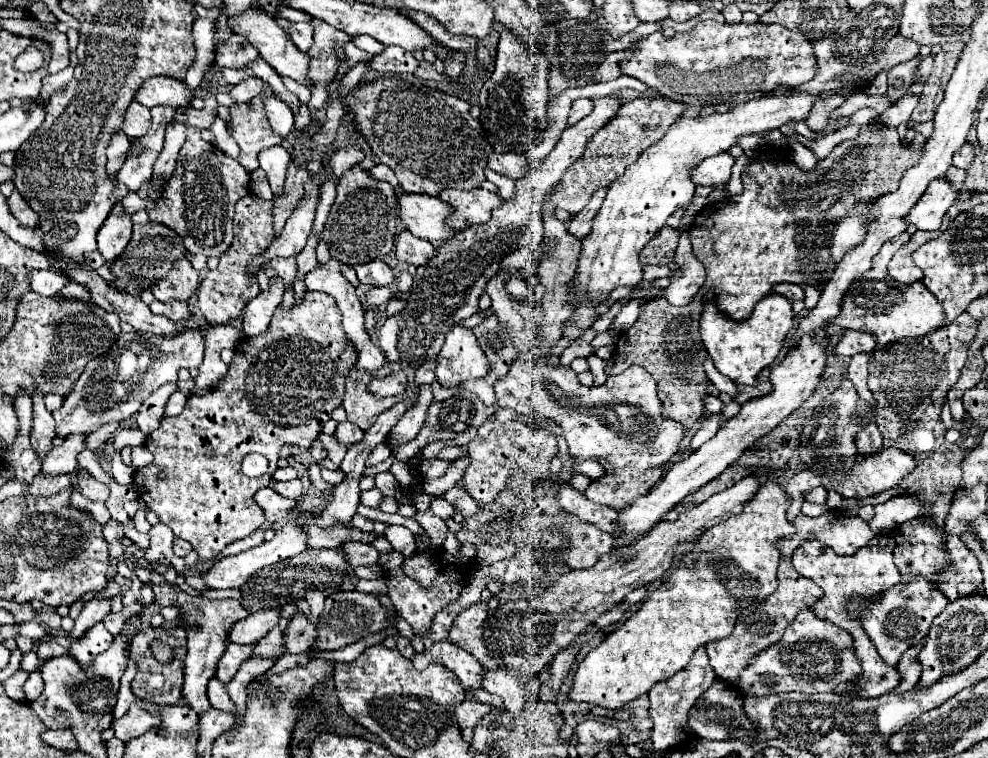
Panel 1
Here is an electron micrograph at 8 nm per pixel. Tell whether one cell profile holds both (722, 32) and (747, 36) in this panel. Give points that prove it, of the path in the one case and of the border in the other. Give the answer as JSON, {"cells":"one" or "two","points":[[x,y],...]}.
{"cells":"one","points":[[735,31]]}

